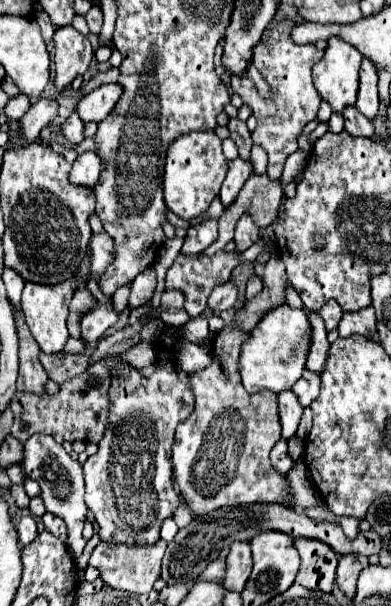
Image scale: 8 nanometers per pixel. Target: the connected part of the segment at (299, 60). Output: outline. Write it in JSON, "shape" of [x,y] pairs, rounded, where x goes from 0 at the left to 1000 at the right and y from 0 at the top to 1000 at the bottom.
{"shape":[[[724,33],[714,36],[693,53],[683,69],[668,69],[652,76],[647,83],[647,106],[657,109],[657,116],[668,119],[668,125],[678,129],[678,135],[693,145],[693,158],[673,162],[652,139],[632,129],[632,125],[596,125],[591,129],[591,145],[596,152],[606,152],[627,172],[642,175],[647,191],[657,195],[657,211],[647,218],[647,234],[668,238],[683,254],[688,254],[688,277],[683,287],[693,297],[714,297],[719,284],[724,284],[724,271],[729,261],[760,248],[760,228],[775,215],[780,205],[790,205],[795,198],[806,198],[816,172],[821,172],[821,158],[811,158],[811,149],[801,145],[801,132],[795,132],[795,112],[811,99],[821,99],[826,86],[816,86],[806,79],[806,73],[754,73],[744,66],[744,50],[749,50],[754,36],[744,33]]]}

